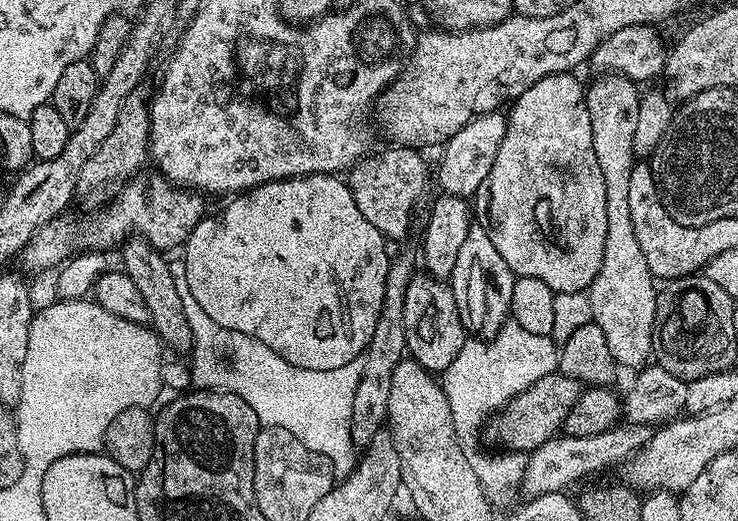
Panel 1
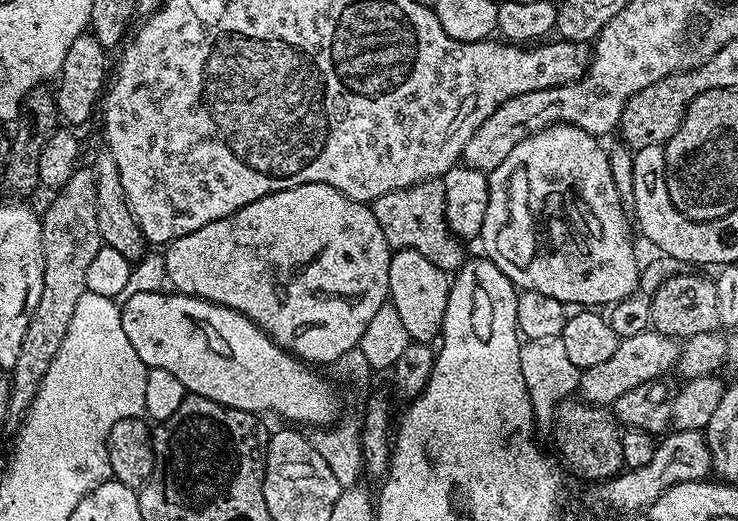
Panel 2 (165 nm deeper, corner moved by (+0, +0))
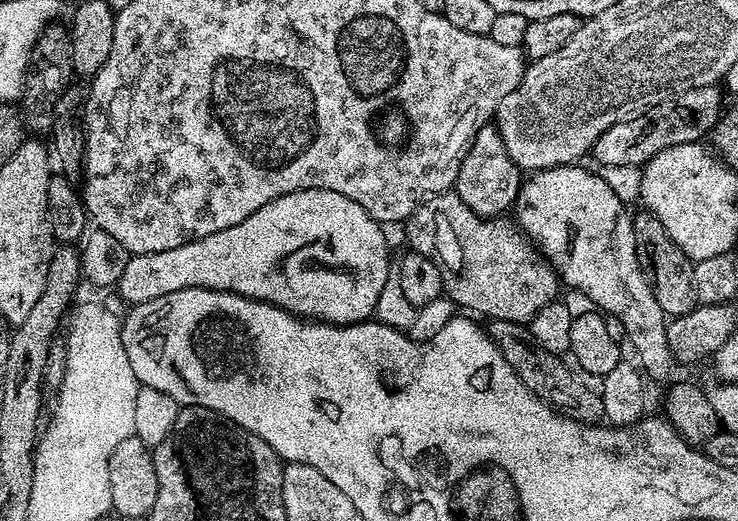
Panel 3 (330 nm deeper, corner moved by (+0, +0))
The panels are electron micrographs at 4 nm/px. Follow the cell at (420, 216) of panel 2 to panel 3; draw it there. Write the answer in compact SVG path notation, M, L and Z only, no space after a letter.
M455 190L432 196L417 206L403 228L408 235L407 247L430 258L430 262L438 266L438 274L442 274L444 292L448 299L461 309L469 308L464 309L469 313L477 312L472 313L477 317L488 316L487 318L492 320L528 324L534 318L534 314L542 310L542 306L561 295L562 281L552 269L552 264L544 259L540 249L511 219L474 214L474 210L470 210L470 206L466 206L462 198L458 198Z

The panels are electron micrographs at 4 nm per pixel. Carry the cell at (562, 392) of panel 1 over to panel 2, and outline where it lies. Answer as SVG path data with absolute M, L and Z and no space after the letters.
M645 330L634 334L630 338L620 341L618 350L614 350L614 354L610 358L606 358L606 362L598 362L598 366L590 366L583 369L580 374L580 385L578 392L583 399L590 404L597 406L612 406L616 400L626 394L629 390L634 390L634 386L642 386L642 382L650 382L667 377L667 372L671 373L676 367L676 363L680 361L680 353L682 344L675 336L667 336L655 330Z

